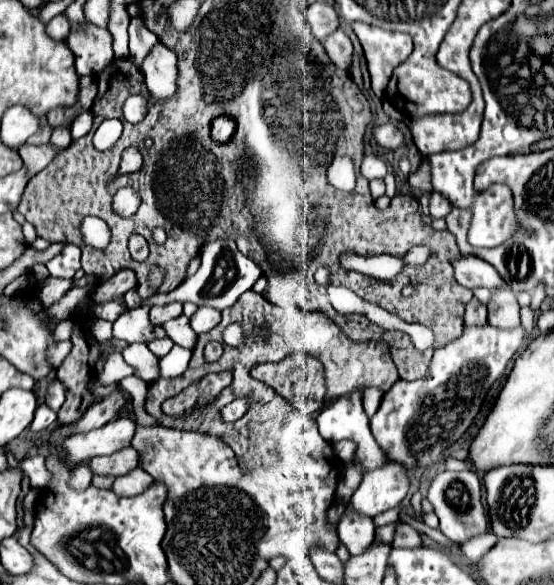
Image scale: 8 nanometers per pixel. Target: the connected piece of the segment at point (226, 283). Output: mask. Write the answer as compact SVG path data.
M219 239L219 241L213 241L213 243L207 243L203 249L201 249L201 267L197 269L195 275L187 277L175 291L171 293L155 293L153 297L142 299L135 288L125 293L124 300L129 309L135 309L144 305L167 305L167 303L173 303L173 301L179 301L179 303L185 303L185 301L193 301L197 305L209 305L209 307L215 307L215 309L227 309L231 307L245 291L249 291L255 281L263 275L263 271L249 259L245 257L233 239Z

